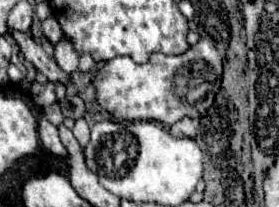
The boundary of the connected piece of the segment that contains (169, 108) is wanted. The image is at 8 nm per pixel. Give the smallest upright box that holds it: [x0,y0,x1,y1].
[93,37,223,125]

